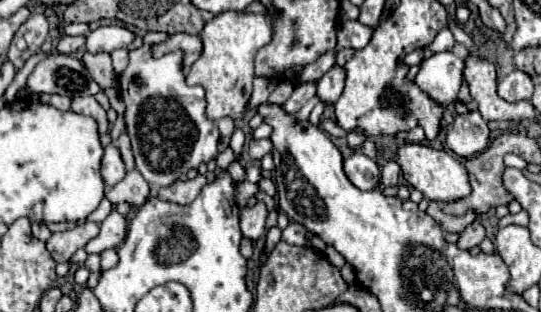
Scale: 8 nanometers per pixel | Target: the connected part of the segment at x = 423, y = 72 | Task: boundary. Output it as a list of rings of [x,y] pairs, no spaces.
[[[453,51],[435,53],[431,59],[425,59],[415,83],[437,103],[447,107],[457,99],[459,87],[463,83],[465,61],[459,59]]]

